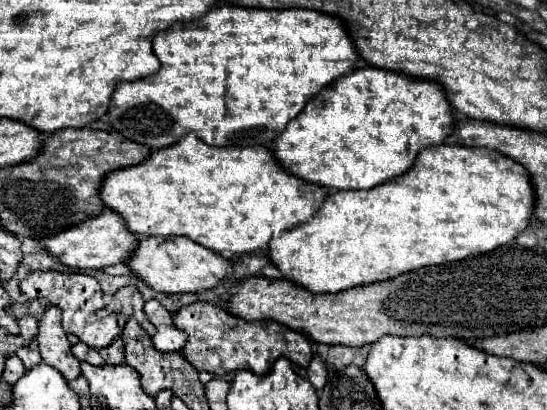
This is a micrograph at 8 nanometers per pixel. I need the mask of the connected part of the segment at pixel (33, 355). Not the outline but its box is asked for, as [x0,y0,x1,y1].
[17,339,41,369]

